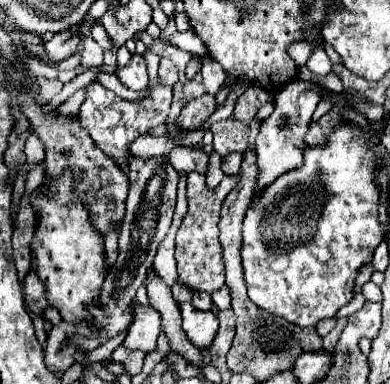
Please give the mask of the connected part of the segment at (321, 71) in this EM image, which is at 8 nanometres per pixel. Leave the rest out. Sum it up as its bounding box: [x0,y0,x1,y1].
[305,46,331,76]

